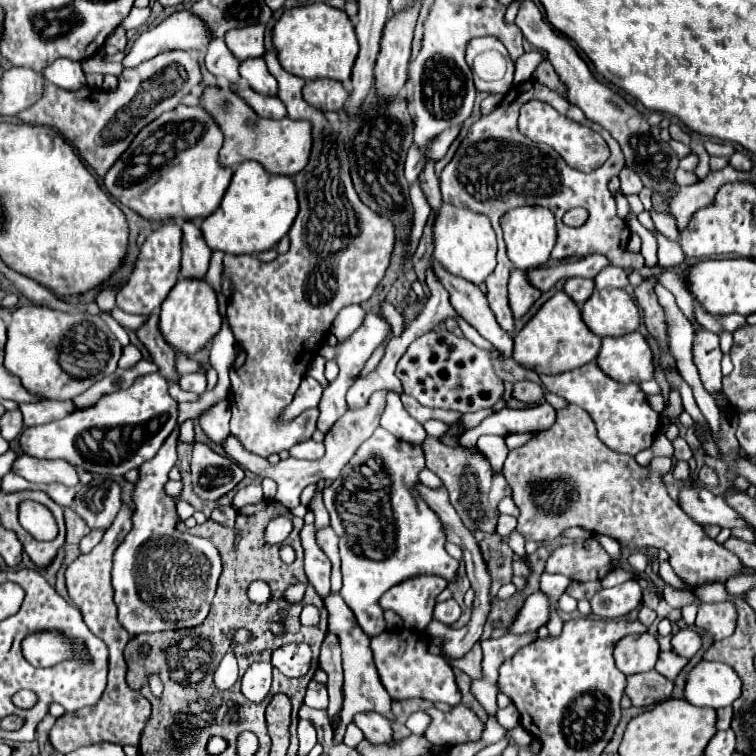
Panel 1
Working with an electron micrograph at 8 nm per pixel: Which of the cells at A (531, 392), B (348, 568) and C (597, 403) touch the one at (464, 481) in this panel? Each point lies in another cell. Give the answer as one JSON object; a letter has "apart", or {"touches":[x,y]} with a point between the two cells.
{"A":"apart","B":{"touches":[423,454]},"C":"apart"}

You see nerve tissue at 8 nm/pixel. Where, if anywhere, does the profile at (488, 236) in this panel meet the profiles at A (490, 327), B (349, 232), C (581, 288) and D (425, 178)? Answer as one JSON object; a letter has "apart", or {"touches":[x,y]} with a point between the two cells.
{"A":{"touches":[454,274]},"B":"apart","C":"apart","D":{"touches":[439,209]}}

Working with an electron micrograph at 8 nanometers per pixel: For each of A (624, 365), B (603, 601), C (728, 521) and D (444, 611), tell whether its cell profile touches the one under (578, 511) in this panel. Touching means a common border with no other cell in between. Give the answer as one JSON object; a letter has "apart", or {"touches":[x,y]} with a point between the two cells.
{"A":"apart","B":"apart","C":{"touches":[687,515]},"D":"apart"}

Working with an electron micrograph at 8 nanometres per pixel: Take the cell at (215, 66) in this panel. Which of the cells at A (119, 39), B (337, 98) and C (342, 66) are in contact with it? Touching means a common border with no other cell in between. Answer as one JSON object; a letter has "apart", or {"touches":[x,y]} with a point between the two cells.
{"A":"apart","B":"apart","C":"apart"}

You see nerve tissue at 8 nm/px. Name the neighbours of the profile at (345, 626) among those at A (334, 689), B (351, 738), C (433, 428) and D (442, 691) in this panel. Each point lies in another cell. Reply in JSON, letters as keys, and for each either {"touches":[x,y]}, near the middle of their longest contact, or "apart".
{"A":{"touches":[342,667]},"B":{"touches":[345,731]},"C":"apart","D":{"touches":[377,671]}}

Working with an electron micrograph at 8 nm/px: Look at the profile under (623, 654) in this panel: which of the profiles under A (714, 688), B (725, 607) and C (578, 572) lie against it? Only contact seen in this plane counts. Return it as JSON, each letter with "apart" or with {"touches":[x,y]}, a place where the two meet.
{"A":"apart","B":"apart","C":"apart"}

